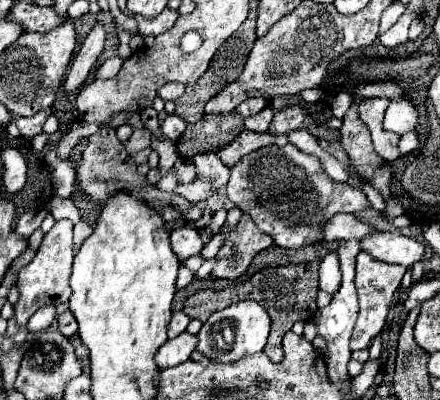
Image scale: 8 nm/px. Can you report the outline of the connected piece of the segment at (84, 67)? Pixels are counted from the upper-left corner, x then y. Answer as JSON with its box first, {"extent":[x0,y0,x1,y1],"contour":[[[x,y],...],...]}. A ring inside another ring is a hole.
{"extent":[61,22,105,94],"contour":[[[95,22],[91,32],[85,36],[79,52],[75,54],[71,68],[69,68],[63,84],[61,84],[65,94],[73,94],[81,88],[81,84],[85,82],[87,74],[91,72],[95,60],[99,58],[99,54],[103,50],[103,42],[105,42],[105,28],[101,22]]]}

